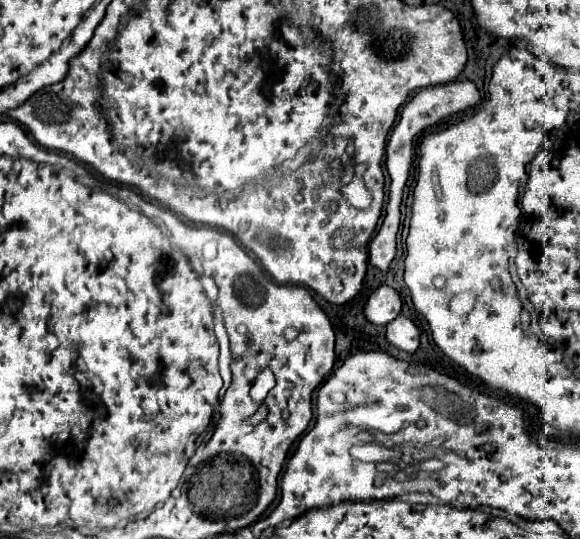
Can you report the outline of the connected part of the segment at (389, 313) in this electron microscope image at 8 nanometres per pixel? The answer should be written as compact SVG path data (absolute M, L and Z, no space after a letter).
M380 286L370 294L364 306L364 314L372 324L386 326L392 318L400 314L400 308L402 308L400 294L390 286Z

